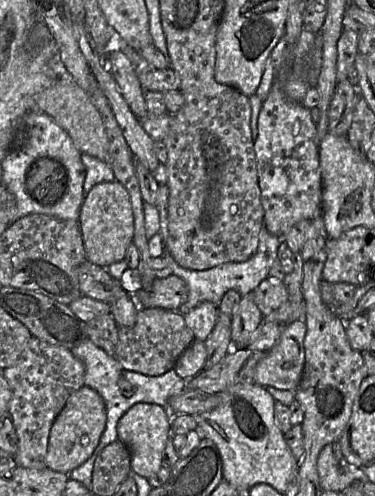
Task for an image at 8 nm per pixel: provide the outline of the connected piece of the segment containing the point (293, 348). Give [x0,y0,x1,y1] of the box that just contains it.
[256,320,307,390]

